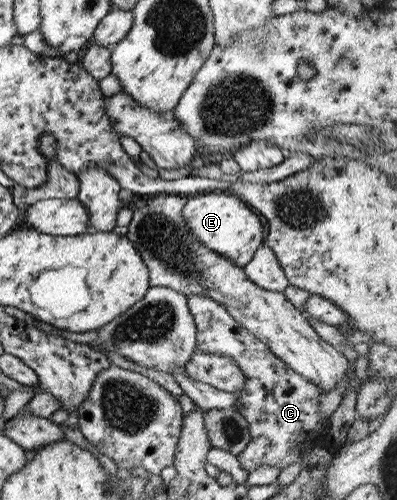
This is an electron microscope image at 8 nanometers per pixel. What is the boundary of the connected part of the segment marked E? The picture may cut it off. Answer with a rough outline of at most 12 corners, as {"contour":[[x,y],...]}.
{"contour":[[190,195],[189,235],[244,267],[263,241],[246,202]]}

